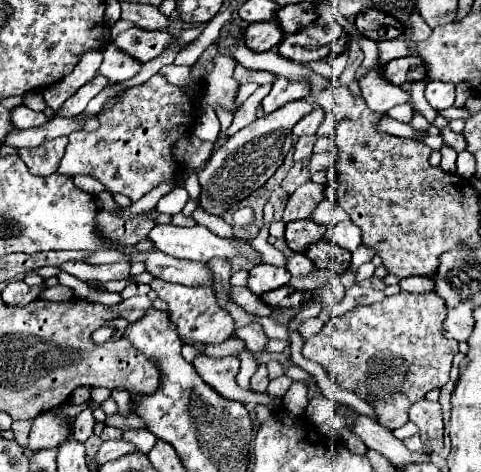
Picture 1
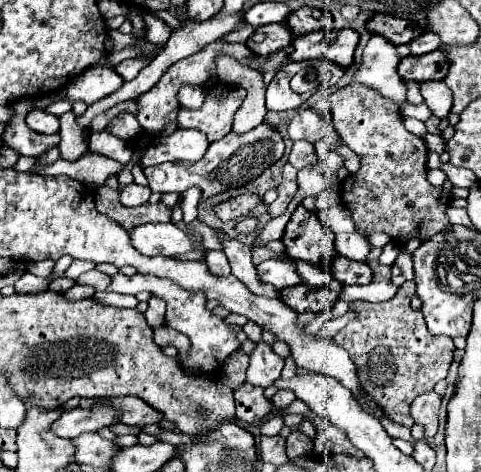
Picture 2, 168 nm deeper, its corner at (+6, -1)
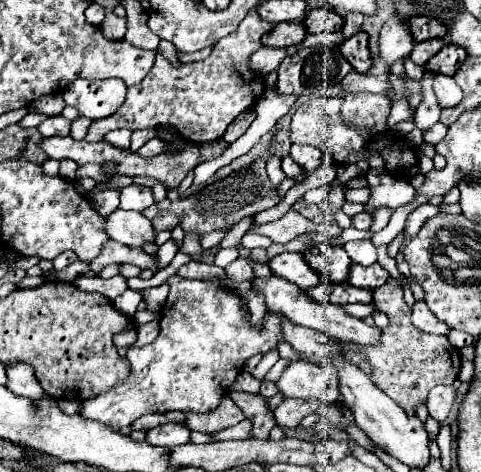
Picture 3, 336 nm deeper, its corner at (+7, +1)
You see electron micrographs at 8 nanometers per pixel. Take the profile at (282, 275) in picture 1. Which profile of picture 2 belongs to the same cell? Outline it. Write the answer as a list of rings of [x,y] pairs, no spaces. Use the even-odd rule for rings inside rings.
[[[268,259],[268,261],[260,263],[256,267],[256,271],[258,271],[258,279],[262,283],[268,283],[276,289],[284,289],[284,287],[290,287],[290,285],[302,283],[296,269],[294,269],[294,263],[290,263],[290,261]]]

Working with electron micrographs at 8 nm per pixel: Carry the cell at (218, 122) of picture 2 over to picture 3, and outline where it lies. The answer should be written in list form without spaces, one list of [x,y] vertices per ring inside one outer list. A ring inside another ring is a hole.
[[[259,3],[247,13],[239,27],[223,37],[211,51],[211,55],[197,63],[171,65],[161,51],[155,55],[155,65],[145,77],[145,81],[127,89],[125,105],[107,119],[93,121],[85,141],[101,141],[107,131],[113,129],[149,129],[149,127],[173,127],[185,141],[201,145],[217,141],[223,137],[227,125],[251,109],[261,97],[265,85],[263,79],[257,79],[256,73],[249,66],[249,57],[261,49],[261,37],[269,33],[275,23],[265,21],[257,13]],[[205,63],[205,65],[203,65]]]

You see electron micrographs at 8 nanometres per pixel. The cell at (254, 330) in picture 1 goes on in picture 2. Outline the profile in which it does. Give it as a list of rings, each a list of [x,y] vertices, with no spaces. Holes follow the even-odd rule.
[[[264,341],[254,343],[250,353],[250,365],[246,369],[246,381],[258,387],[274,385],[284,367],[284,359],[272,351],[272,347]]]

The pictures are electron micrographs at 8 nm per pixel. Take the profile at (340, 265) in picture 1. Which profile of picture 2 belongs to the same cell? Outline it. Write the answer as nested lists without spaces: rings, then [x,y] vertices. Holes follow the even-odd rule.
[[[336,255],[332,261],[332,275],[342,283],[342,285],[366,285],[370,283],[370,267],[360,261],[346,259],[342,255]]]

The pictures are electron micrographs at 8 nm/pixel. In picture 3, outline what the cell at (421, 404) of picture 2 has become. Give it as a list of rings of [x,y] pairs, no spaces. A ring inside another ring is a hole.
[[[437,385],[437,387],[433,387],[431,393],[429,393],[429,399],[427,399],[429,415],[437,417],[437,421],[443,421],[449,415],[455,397],[457,397],[457,389],[453,385]]]

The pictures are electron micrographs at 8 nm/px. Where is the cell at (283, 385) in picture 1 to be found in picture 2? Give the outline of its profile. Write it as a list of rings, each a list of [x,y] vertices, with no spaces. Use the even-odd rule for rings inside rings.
[[[280,389],[274,397],[272,397],[272,403],[280,409],[280,407],[286,407],[286,405],[290,405],[292,401],[296,399],[296,395],[294,395],[294,391],[290,391],[290,389]]]

